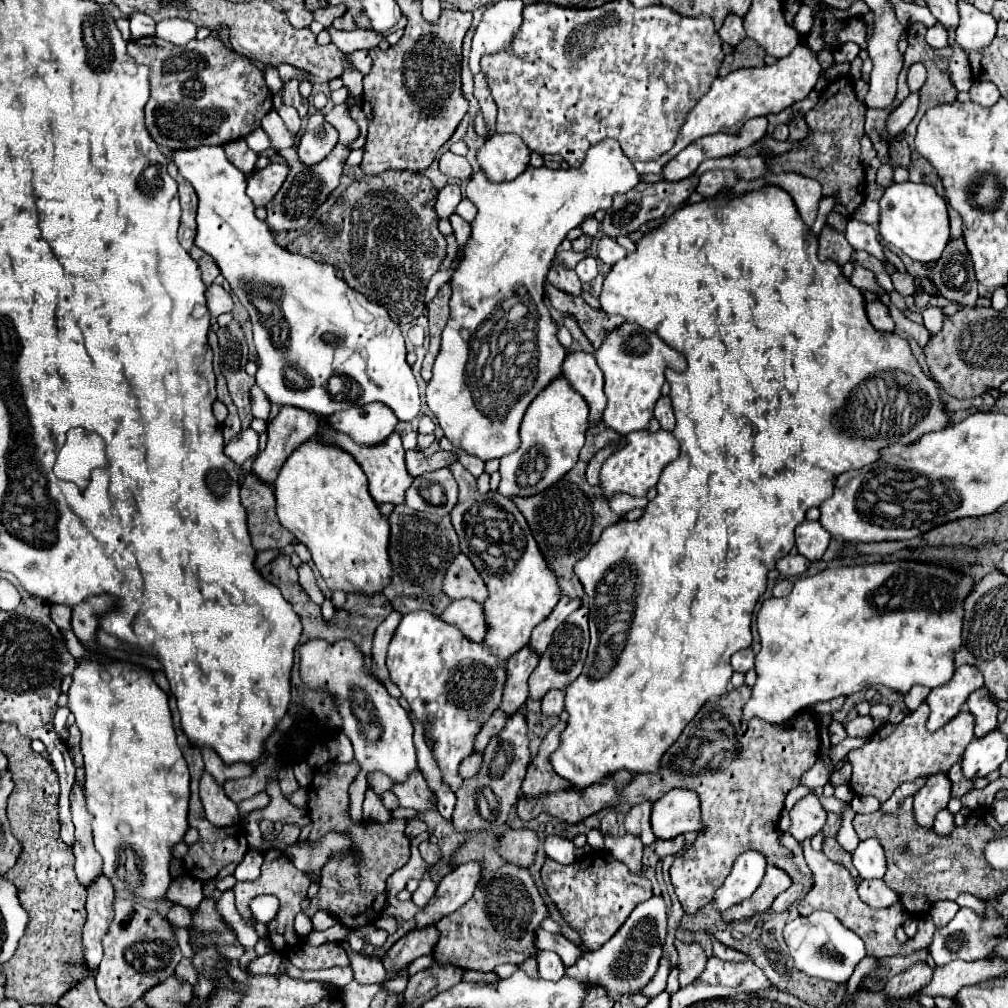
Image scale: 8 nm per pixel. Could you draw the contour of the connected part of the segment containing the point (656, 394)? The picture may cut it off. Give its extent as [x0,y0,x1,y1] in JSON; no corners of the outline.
[595,323,687,437]

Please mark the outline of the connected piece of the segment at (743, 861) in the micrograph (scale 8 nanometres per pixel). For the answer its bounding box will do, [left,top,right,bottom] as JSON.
[713,849,767,911]

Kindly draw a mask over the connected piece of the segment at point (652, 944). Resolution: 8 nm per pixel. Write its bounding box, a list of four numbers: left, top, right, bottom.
[583,897,667,999]

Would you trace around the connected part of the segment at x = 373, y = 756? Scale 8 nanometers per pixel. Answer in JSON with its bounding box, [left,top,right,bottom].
[299,639,419,821]

